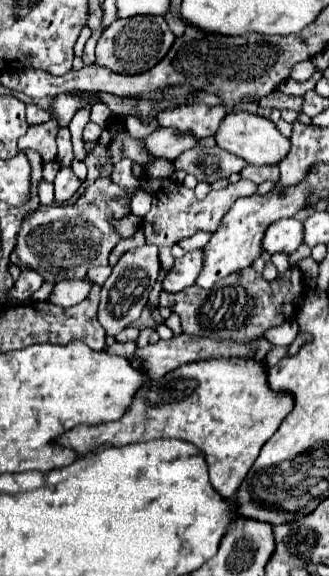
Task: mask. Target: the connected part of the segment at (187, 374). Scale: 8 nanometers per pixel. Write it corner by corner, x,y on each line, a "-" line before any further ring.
211,358
201,362
185,364
157,380
145,380
135,392
131,406
121,420
99,424
99,426
79,426
81,430
69,430
57,438
59,446
71,448
77,456
95,452
101,446
125,446
131,442
147,442
157,438
177,438
199,448
209,468
209,482
221,494
221,498
231,498
253,466
261,446
277,432
283,418
291,412
293,398
289,394
273,394
267,386
265,366
257,360
241,358

